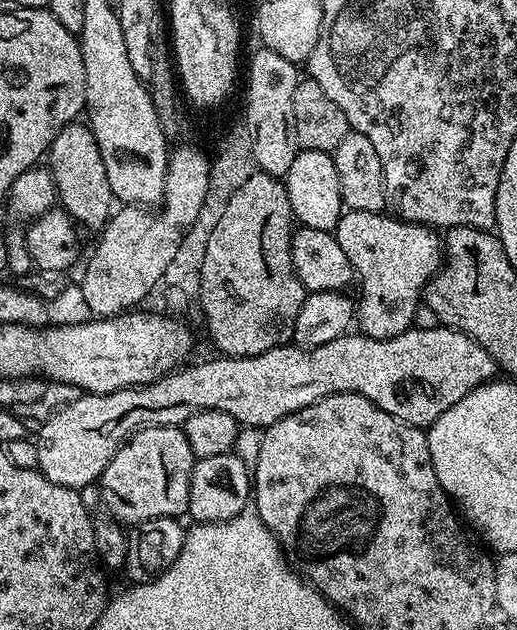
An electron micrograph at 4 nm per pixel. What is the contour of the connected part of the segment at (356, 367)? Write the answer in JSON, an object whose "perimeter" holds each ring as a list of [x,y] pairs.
{"perimeter":[[[433,325],[434,327],[426,327],[423,331],[411,329],[404,332],[403,335],[397,335],[391,339],[373,339],[361,333],[347,333],[336,337],[322,347],[313,349],[299,349],[293,345],[283,345],[274,347],[271,351],[265,351],[262,355],[243,355],[241,357],[214,357],[207,358],[205,362],[195,362],[193,365],[183,366],[181,369],[172,371],[165,375],[163,379],[158,379],[155,383],[147,383],[145,387],[125,387],[119,391],[113,391],[107,395],[91,395],[83,394],[81,397],[75,397],[65,405],[59,406],[57,410],[51,414],[50,418],[41,424],[37,429],[36,442],[38,445],[38,467],[42,474],[48,477],[48,481],[52,481],[56,485],[64,485],[75,489],[83,489],[89,483],[97,484],[102,478],[104,469],[108,465],[108,461],[112,461],[112,457],[116,454],[123,443],[134,434],[135,431],[144,427],[177,427],[185,424],[188,417],[192,417],[198,411],[223,411],[233,417],[238,424],[243,428],[258,427],[257,429],[265,429],[271,427],[276,421],[280,421],[284,417],[288,417],[292,413],[296,413],[300,409],[304,409],[308,405],[312,405],[316,401],[320,401],[329,395],[359,395],[368,401],[372,401],[380,409],[384,409],[384,413],[392,413],[392,417],[396,417],[400,421],[410,423],[414,427],[426,429],[431,423],[434,423],[446,409],[450,409],[452,405],[456,405],[461,398],[464,398],[469,391],[476,389],[478,386],[483,386],[495,378],[496,364],[493,357],[490,356],[483,347],[478,344],[473,337],[465,335],[463,331],[456,331],[452,327],[445,325]]]}

